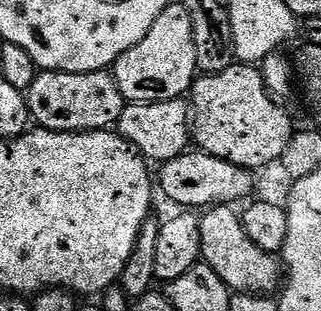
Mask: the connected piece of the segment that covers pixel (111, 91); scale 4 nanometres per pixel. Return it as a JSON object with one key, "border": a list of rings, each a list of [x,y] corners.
{"border":[[[45,70],[37,73],[34,84],[30,84],[26,91],[26,97],[31,121],[37,127],[58,132],[86,132],[115,127],[126,105],[115,77],[108,70],[85,74]]]}

